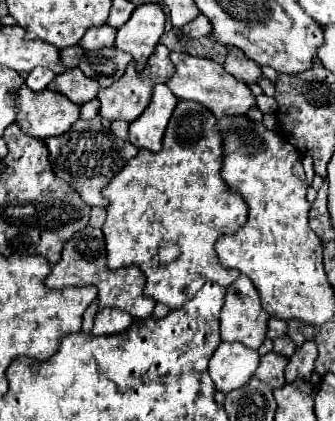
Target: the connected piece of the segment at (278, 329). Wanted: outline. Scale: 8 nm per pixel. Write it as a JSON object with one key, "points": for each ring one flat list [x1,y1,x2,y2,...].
{"points":[[272,317,268,321,268,339,278,339,278,337,286,335,286,331,288,331,288,323,286,321,276,319,276,317]]}

